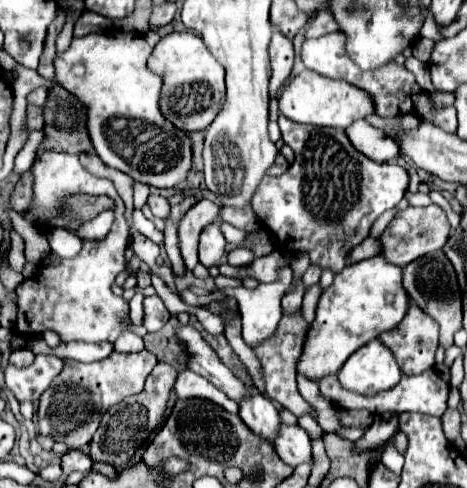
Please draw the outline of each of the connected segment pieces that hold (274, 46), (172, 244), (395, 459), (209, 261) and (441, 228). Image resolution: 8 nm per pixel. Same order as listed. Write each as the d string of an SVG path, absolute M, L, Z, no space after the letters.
M273 32L271 44L269 44L269 70L271 70L271 80L269 80L269 98L271 98L271 108L275 110L275 94L279 86L289 78L291 68L293 68L293 44L287 40L281 32Z
M167 218L167 228L165 228L165 250L167 250L167 256L169 260L173 262L173 270L175 274L183 274L185 270L185 264L181 260L181 252L179 252L179 246L177 246L177 226Z
M389 444L387 450L383 450L383 454L381 454L381 462L383 462L385 466L393 468L395 472L402 472L404 457L397 451L393 444Z
M209 224L199 236L199 262L203 266L217 266L219 260L225 256L225 238L219 230L219 224Z
M429 204L425 208L405 208L397 214L397 218L385 228L385 232L379 236L379 244L381 244L381 256L385 260L389 260L391 264L397 266L405 266L409 262L413 262L419 256L425 256L433 250L441 250L443 244L447 242L449 236L449 220L447 214L443 212L443 208L439 208L437 204Z

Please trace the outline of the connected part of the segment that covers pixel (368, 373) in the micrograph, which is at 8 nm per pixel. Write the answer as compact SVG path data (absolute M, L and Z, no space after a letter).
M375 338L347 358L343 368L337 372L337 378L349 392L375 396L395 388L401 378L401 370L395 356L391 356L385 346L379 346Z

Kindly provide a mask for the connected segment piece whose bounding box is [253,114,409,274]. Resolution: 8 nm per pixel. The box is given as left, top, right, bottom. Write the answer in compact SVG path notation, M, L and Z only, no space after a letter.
M279 114L279 128L283 142L289 144L295 152L295 162L283 176L265 176L259 182L259 188L253 194L253 210L259 216L261 224L265 224L291 252L307 250L311 262L321 264L323 268L331 268L335 274L345 268L345 258L361 240L369 236L371 224L389 208L395 208L403 198L409 174L405 168L397 164L377 164L357 152L343 130L335 128L319 128L309 124L297 124L283 114Z

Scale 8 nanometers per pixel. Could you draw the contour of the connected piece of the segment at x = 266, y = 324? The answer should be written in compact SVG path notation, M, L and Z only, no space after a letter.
M281 266L277 270L277 280L269 282L269 284L259 284L255 290L249 290L245 286L239 286L239 288L215 288L217 292L223 292L225 296L231 296L239 302L239 314L243 318L243 338L245 342L253 348L257 344L261 344L267 336L271 336L281 320L281 298L285 296L289 284L291 284L291 278L293 278L293 272L291 272L291 266Z

